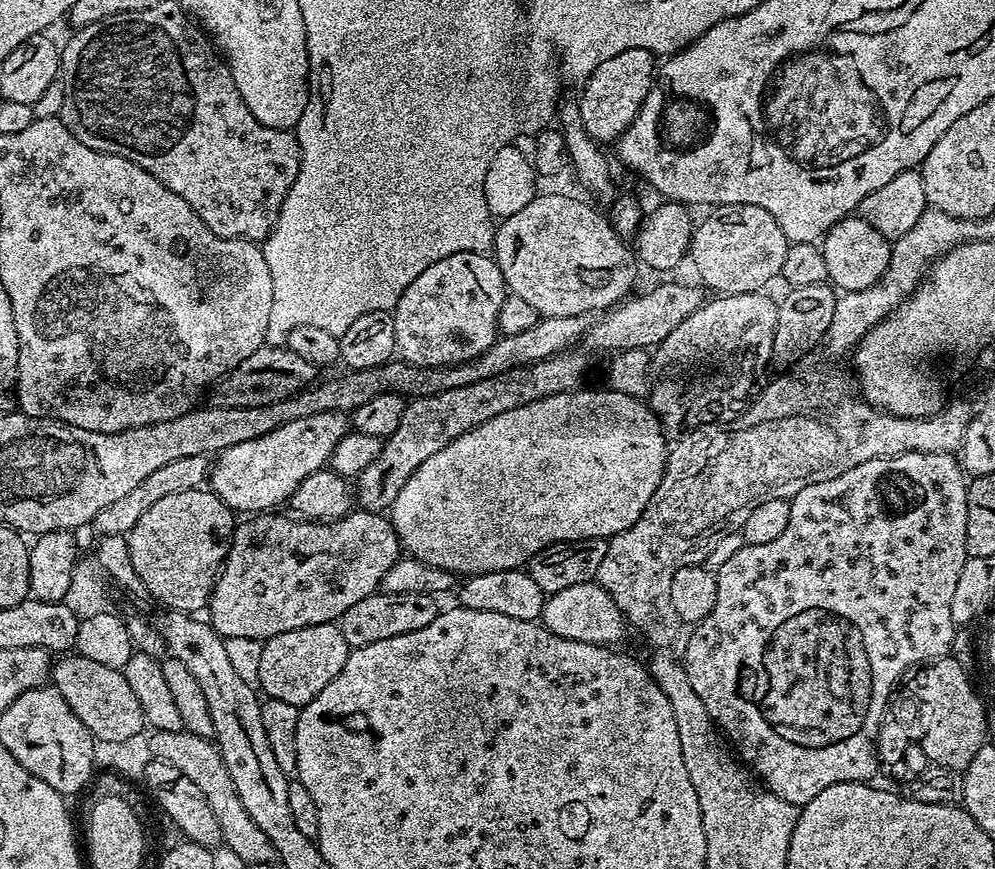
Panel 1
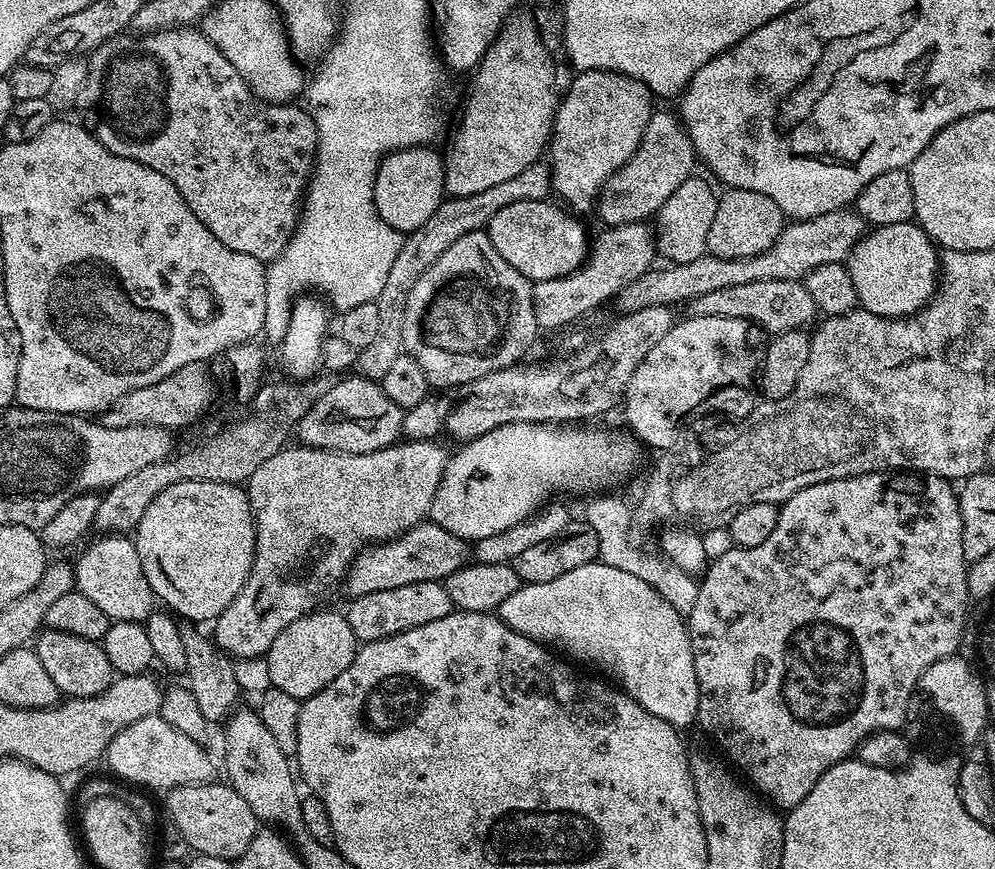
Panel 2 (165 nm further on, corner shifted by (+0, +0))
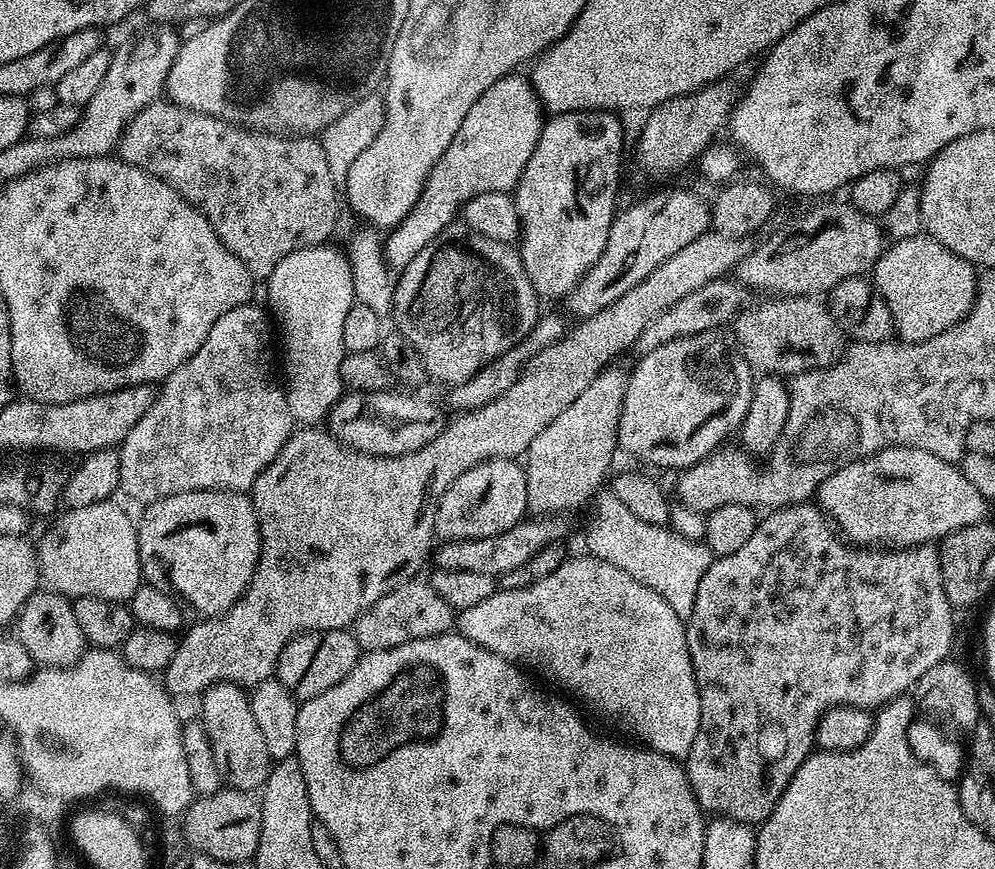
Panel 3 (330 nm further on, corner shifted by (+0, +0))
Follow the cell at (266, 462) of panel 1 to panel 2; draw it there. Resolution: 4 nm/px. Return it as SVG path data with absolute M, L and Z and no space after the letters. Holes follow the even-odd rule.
M352 374L349 380L333 383L318 402L300 419L299 443L310 448L325 448L331 452L366 454L379 448L389 448L401 439L405 409L389 398L377 381Z

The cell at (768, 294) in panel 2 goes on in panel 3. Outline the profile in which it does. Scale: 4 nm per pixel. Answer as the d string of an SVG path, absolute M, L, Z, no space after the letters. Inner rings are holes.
M786 296L765 300L768 300L765 304L753 303L745 307L730 325L736 345L753 370L760 374L795 378L835 362L842 351L842 331L829 309L823 303L819 304L819 299Z

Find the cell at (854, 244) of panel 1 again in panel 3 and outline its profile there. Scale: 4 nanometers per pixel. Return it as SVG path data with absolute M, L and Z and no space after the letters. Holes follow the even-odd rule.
M917 234L890 246L872 267L871 283L892 315L895 335L905 344L917 344L942 330L950 330L976 300L977 269L933 236Z

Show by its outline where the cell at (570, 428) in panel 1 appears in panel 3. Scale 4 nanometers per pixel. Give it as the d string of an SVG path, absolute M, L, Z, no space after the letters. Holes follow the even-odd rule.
M512 458L484 460L466 470L466 474L459 476L440 496L435 535L444 540L469 540L502 534L502 530L510 530L525 519L527 512L526 478L523 471L518 470L517 461Z

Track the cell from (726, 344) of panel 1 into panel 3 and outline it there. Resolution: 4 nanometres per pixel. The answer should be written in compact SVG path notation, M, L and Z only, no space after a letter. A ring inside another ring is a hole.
M727 331L683 336L637 361L626 376L616 431L617 445L634 459L656 468L689 468L721 447L746 418L754 370Z

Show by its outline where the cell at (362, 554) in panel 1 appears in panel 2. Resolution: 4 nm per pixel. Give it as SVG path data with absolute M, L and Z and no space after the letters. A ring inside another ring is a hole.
M431 522L415 524L393 540L373 544L356 555L356 561L348 567L346 588L349 597L374 594L374 590L394 590L394 586L410 586L410 582L441 582L454 570L463 568L470 560L469 541L442 530Z

